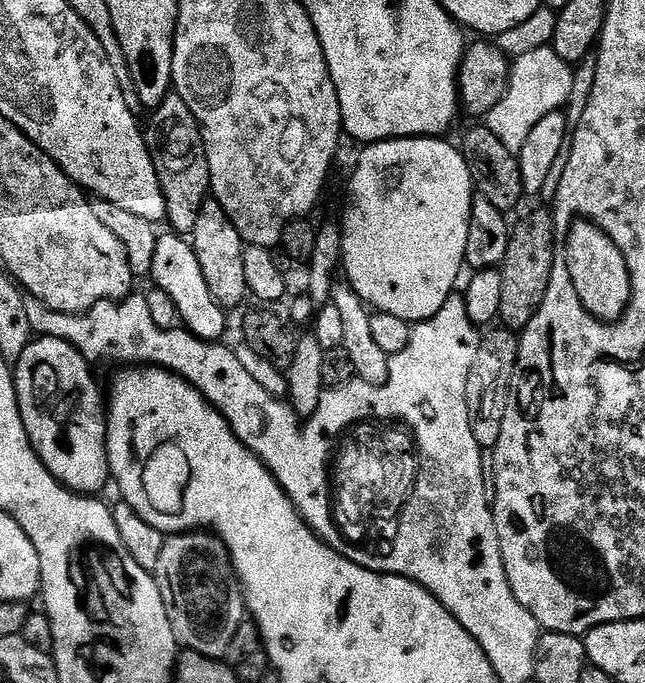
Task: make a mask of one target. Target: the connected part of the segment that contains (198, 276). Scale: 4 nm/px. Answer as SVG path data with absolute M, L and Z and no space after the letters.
M161 233L155 242L154 259L149 272L157 286L167 294L176 306L187 331L194 333L202 340L221 341L226 332L227 311L221 307L206 285L201 262L191 243L176 234Z

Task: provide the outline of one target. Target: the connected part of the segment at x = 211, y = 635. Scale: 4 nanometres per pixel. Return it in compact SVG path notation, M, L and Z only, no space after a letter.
M187 530L169 535L162 546L154 575L168 607L177 641L185 649L220 660L223 652L231 649L246 619L244 589L223 539L208 530Z

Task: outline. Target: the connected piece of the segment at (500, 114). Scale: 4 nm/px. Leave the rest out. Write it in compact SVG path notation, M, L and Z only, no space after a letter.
M551 46L515 57L510 68L508 88L486 117L487 128L506 146L506 150L520 153L522 146L526 146L530 130L534 130L534 126L538 126L546 114L559 112L567 105L572 93L573 71L573 65L560 58Z

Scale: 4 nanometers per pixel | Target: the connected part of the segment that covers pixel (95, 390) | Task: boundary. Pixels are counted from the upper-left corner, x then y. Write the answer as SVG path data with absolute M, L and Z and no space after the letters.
M63 335L44 336L33 339L22 350L20 359L14 364L16 397L26 426L26 434L36 447L40 461L50 470L61 484L81 494L100 494L110 484L108 470L108 413L106 396L100 393L100 384L92 373L89 357Z

